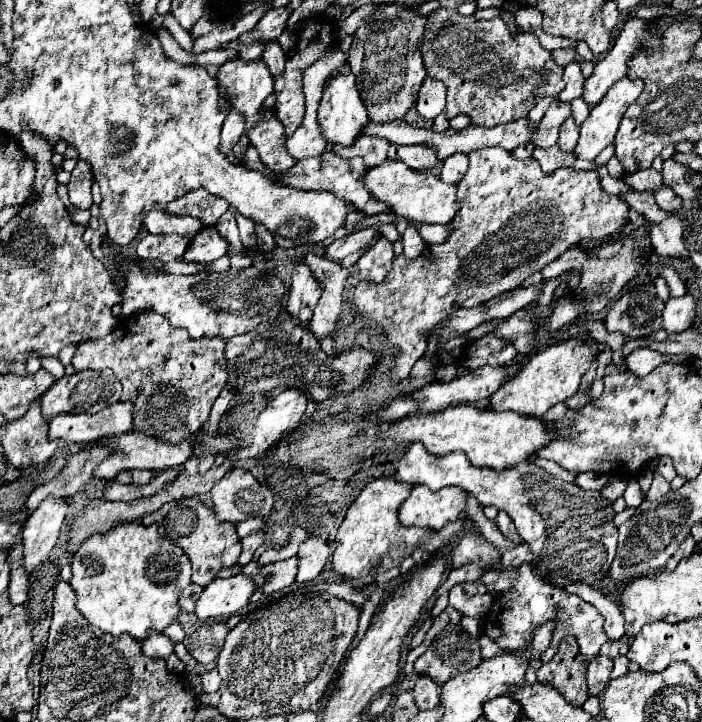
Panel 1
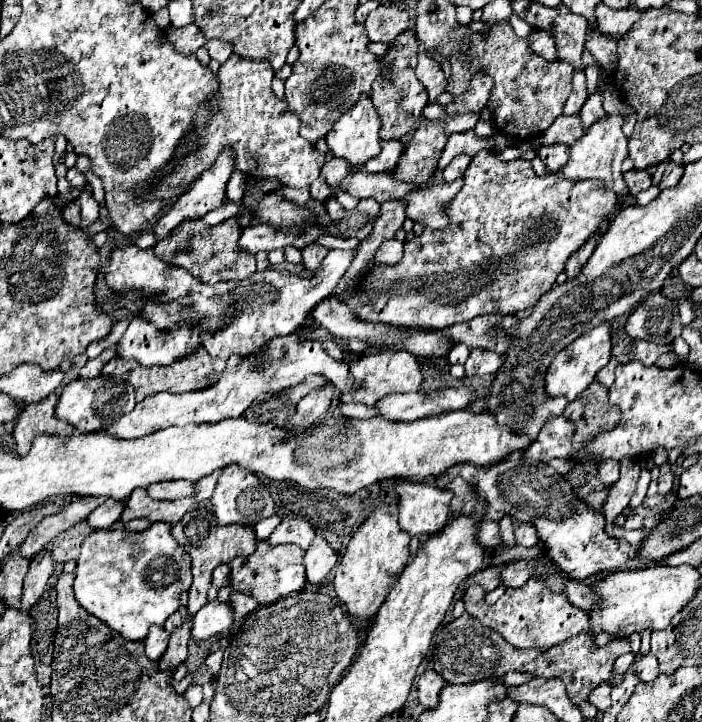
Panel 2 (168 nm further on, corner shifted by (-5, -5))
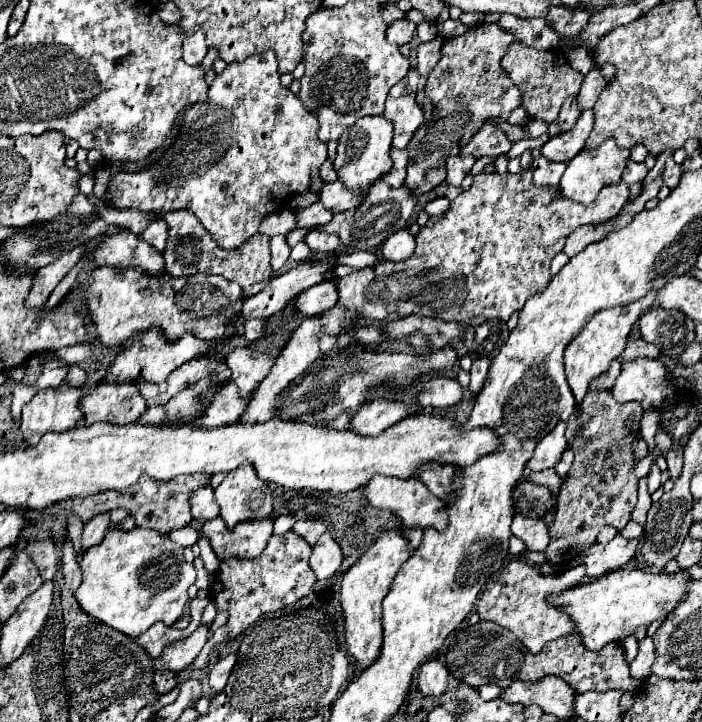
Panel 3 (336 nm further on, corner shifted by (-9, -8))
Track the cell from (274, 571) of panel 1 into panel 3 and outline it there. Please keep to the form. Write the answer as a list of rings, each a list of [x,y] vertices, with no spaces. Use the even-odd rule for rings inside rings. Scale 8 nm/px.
[[[287,532],[283,536],[271,536],[267,548],[257,558],[227,558],[221,562],[221,568],[211,582],[211,598],[215,600],[217,610],[229,610],[227,626],[231,638],[241,634],[255,620],[291,606],[311,592],[315,574],[307,564],[309,556],[311,546],[297,534]]]

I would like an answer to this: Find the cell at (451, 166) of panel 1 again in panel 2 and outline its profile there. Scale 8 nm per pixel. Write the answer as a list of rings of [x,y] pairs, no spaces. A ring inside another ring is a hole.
[[[459,155],[459,157],[455,157],[455,159],[447,165],[447,169],[443,169],[443,179],[445,179],[447,183],[455,181],[459,175],[465,173],[465,169],[467,169],[469,163],[471,163],[471,157],[467,157],[467,155]]]

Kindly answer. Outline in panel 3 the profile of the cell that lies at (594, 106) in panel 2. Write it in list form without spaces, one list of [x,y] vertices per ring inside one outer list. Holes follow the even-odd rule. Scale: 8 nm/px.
[[[585,110],[575,128],[569,130],[567,134],[559,134],[559,136],[553,136],[547,144],[541,146],[541,154],[547,158],[547,160],[561,160],[561,162],[569,162],[571,158],[577,156],[579,150],[585,148],[585,142],[587,142],[587,136],[591,134],[591,128],[593,128],[593,110]]]

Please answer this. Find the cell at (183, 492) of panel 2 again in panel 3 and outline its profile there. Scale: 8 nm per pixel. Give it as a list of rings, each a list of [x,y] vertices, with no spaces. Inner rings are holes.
[[[203,486],[191,492],[191,512],[195,518],[203,518],[203,520],[211,520],[219,516],[219,506],[215,502],[215,494],[211,486]]]

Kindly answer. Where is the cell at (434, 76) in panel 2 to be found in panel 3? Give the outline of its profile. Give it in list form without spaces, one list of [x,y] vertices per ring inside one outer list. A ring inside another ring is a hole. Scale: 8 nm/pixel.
[[[421,22],[415,32],[417,32],[421,42],[431,42],[437,36],[437,28],[433,24],[425,24],[425,22]]]

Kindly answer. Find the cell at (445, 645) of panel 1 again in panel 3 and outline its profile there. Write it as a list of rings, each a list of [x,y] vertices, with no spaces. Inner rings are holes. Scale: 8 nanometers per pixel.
[[[477,622],[475,626],[455,630],[445,644],[447,644],[447,650],[443,658],[445,658],[447,670],[451,672],[453,678],[473,688],[479,688],[483,684],[499,684],[501,688],[507,688],[515,680],[537,682],[549,674],[563,678],[577,694],[583,694],[589,690],[635,692],[641,686],[641,680],[635,680],[629,674],[629,666],[625,664],[621,644],[607,644],[599,652],[591,652],[589,648],[585,648],[581,636],[577,634],[547,642],[539,654],[531,654],[519,642],[519,638],[515,638],[515,634],[511,634],[509,630],[493,622]]]

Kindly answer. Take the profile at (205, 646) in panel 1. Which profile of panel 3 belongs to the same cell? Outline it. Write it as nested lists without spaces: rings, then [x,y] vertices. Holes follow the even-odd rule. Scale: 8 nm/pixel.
[[[231,654],[231,656],[219,660],[219,662],[213,666],[213,670],[209,672],[209,686],[211,686],[215,692],[221,692],[221,690],[225,688],[233,664],[235,664],[235,656]]]

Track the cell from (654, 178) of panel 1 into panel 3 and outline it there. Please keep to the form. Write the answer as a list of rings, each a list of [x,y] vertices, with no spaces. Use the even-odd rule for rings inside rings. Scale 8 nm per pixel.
[[[629,162],[627,164],[627,168],[623,170],[623,182],[627,184],[627,186],[633,186],[633,184],[637,184],[637,182],[643,182],[645,180],[645,176],[647,176],[647,168],[645,168],[645,164],[637,164],[637,162]]]

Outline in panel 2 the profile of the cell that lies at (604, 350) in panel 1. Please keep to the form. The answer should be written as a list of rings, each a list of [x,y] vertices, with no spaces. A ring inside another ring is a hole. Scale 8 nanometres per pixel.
[[[613,357],[613,359],[611,359],[611,361],[609,361],[609,363],[607,363],[599,373],[597,373],[597,377],[595,377],[595,379],[597,379],[599,383],[603,383],[605,387],[611,387],[611,383],[613,383],[613,379],[615,379],[613,371],[615,371],[615,367],[617,367],[617,365],[619,365],[619,363],[617,363],[617,361],[615,361],[615,357]]]

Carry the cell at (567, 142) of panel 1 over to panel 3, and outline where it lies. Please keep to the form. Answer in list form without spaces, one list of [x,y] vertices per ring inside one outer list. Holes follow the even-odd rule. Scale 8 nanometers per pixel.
[[[569,98],[563,104],[563,108],[561,108],[559,116],[555,118],[555,122],[549,124],[549,136],[557,136],[559,132],[569,132],[575,126],[579,114],[581,114],[581,110],[577,108],[577,100],[575,98]]]

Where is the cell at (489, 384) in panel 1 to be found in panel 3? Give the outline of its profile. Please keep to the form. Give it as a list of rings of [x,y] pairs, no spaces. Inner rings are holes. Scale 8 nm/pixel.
[[[377,398],[361,404],[357,414],[353,414],[351,430],[365,436],[377,436],[407,416],[409,410],[405,408],[403,402]]]

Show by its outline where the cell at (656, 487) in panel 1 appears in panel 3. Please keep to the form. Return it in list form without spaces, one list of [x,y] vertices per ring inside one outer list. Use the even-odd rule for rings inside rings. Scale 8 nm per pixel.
[[[675,442],[673,448],[667,452],[667,466],[669,466],[669,478],[675,482],[683,466],[683,448],[679,442]]]

